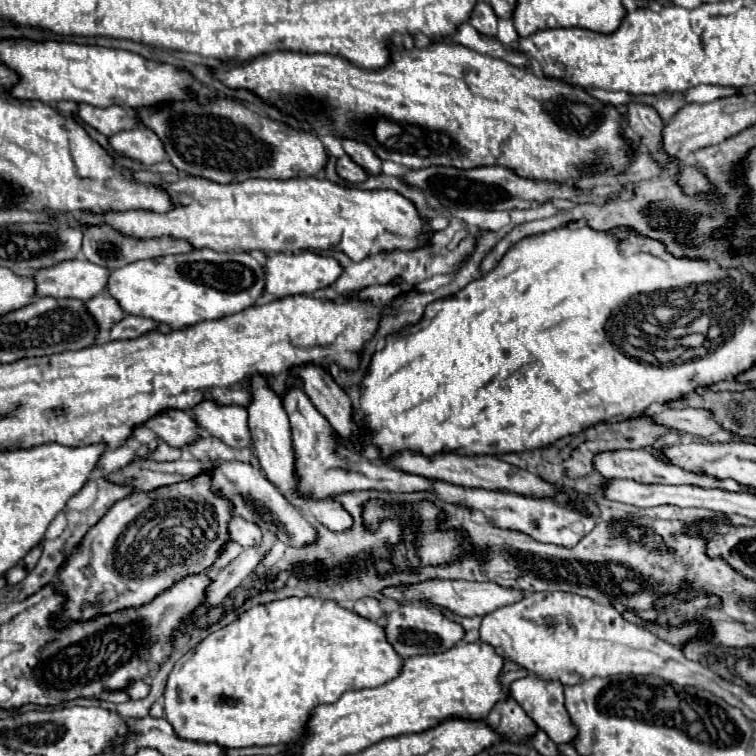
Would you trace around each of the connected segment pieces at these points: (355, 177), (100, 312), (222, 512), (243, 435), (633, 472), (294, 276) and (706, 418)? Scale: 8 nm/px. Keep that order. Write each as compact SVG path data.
M347 154L337 160L337 174L339 174L343 180L351 182L351 184L359 184L359 182L365 182L365 180L369 178L367 170L361 168L359 164L355 164Z
M107 292L87 300L85 304L87 304L87 310L91 312L91 316L95 316L95 322L99 324L101 330L111 330L119 320L125 318L125 312L119 306L119 302Z
M203 474L195 480L157 488L155 492L133 492L119 500L83 538L81 546L71 554L71 560L59 572L59 592L67 596L61 612L61 622L91 620L103 612L115 612L119 608L133 608L151 602L159 592L165 592L171 584L183 576L203 572L213 566L217 554L227 542L227 520L231 520L231 504L215 496L209 490L211 476Z
M211 400L193 408L195 420L211 436L223 440L231 448L251 448L251 432L247 426L247 410L241 406L217 406Z
M649 448L641 450L623 450L623 452L601 452L595 456L595 470L603 474L605 478L623 478L623 480L635 480L639 484L699 484L701 488L723 488L729 492L755 492L755 488L743 488L741 484L735 484L733 480L707 480L707 476L691 476L691 472L683 472L681 468L675 468L671 464L661 462L653 456Z
M299 252L299 254L271 254L267 256L265 264L267 272L267 292L271 292L277 298L293 296L293 294L313 294L315 290L329 288L343 272L341 264L331 256L319 256L315 252Z
M659 408L659 410L653 410L653 418L665 424L667 428L675 428L675 430L691 432L699 436L717 434L723 430L721 424L715 420L713 412L701 410L701 408L681 408L681 410Z

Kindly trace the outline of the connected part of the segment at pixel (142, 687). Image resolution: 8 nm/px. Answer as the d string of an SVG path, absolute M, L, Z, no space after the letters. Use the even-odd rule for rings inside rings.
M137 680L135 684L131 684L131 686L127 688L127 694L129 694L133 700L141 700L141 698L145 698L149 692L151 692L151 686L145 684L143 680Z

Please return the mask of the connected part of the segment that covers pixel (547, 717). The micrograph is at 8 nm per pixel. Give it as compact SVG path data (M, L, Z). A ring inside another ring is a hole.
M529 674L521 680L515 680L511 684L511 696L513 700L535 720L535 724L547 732L547 736L555 742L555 744L571 744L577 736L577 726L571 722L565 704L563 704L563 684L557 680L543 680L535 674ZM551 698L555 698L555 704L551 704Z

